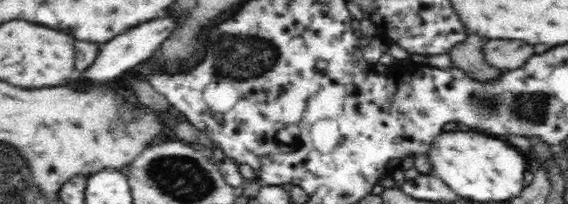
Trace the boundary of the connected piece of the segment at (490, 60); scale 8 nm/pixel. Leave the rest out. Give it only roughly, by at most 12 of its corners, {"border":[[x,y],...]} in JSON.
{"border":[[489,40],[480,49],[501,71],[521,68],[535,54],[523,40]]}

